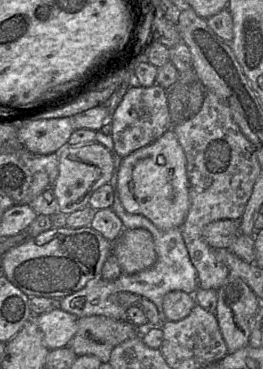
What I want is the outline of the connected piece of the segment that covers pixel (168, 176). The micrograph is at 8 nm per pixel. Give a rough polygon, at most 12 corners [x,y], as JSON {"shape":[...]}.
{"shape":[[173,129],[123,157],[127,212],[183,225],[187,159]]}

